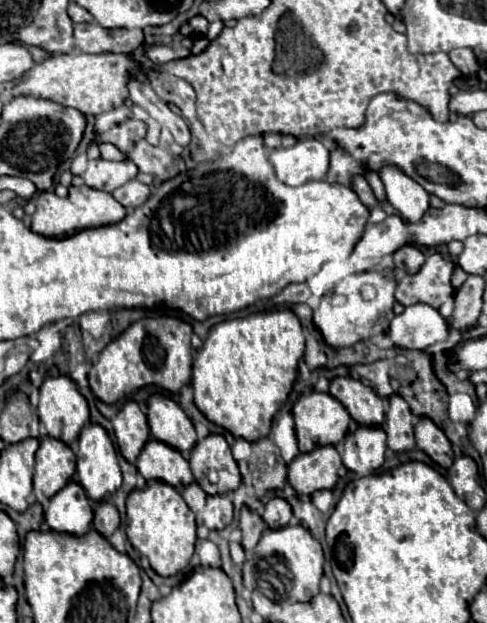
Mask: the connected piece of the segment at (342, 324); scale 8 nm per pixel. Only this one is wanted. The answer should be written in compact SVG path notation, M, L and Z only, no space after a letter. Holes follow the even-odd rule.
M394 269L384 271L370 271L360 275L350 275L342 279L330 293L326 293L320 301L320 307L314 311L314 325L320 329L324 343L328 347L340 349L340 347L352 347L358 341L370 339L378 333L386 331L386 325L394 317L394 289L396 289L396 275ZM366 285L372 285L374 297L366 299L362 295L362 289Z

